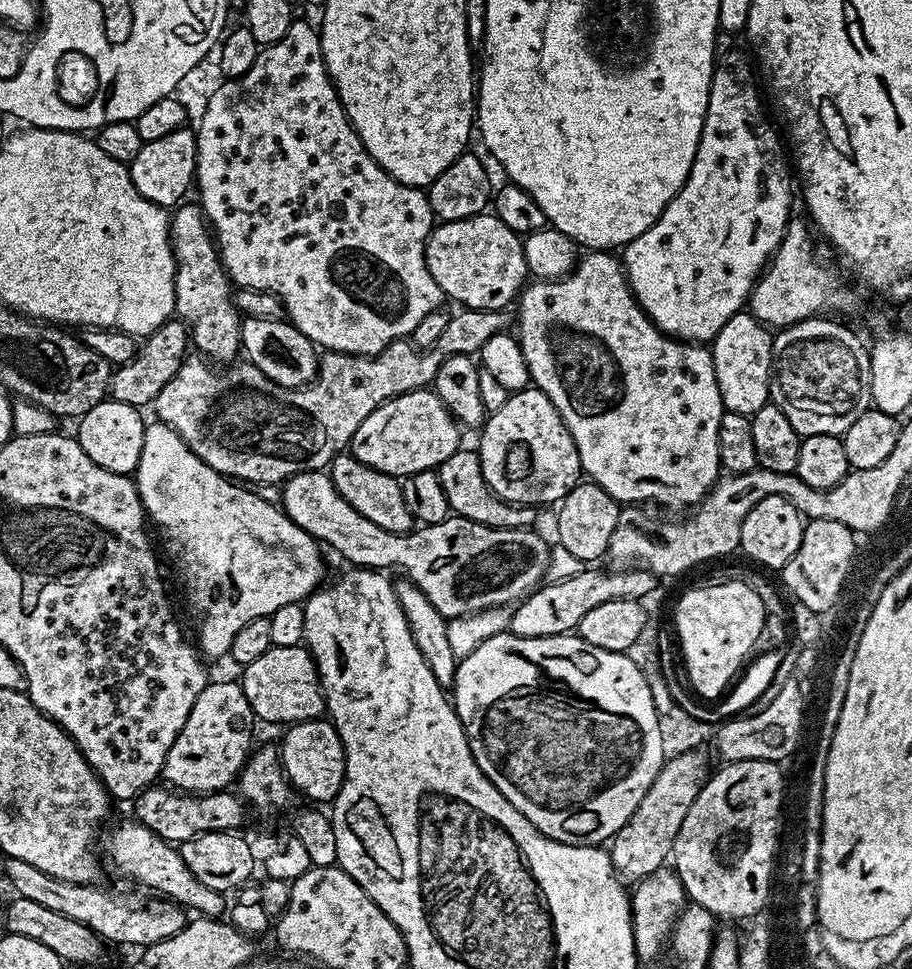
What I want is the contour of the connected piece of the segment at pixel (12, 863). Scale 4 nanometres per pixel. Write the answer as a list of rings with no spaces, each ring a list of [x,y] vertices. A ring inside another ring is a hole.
[[[10,856],[3,862],[5,863],[4,872],[8,875],[8,880],[12,883],[13,893],[16,896],[30,898],[30,902],[39,902],[41,906],[46,906],[46,910],[54,910],[54,914],[66,914],[66,918],[74,918],[74,922],[82,922],[82,926],[94,930],[94,934],[100,937],[101,941],[108,943],[109,940],[112,944],[140,944],[139,946],[147,946],[162,942],[184,929],[186,923],[185,909],[178,904],[173,904],[167,898],[157,898],[152,894],[144,894],[148,895],[144,897],[115,896],[112,892],[103,892],[102,889],[96,888],[100,886],[74,884],[54,878],[50,874],[38,870],[38,866],[30,866],[30,862],[22,862],[22,858]]]

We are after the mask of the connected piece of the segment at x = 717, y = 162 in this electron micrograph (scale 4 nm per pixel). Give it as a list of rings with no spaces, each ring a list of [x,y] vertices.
[[[734,50],[723,56],[716,67],[712,69],[706,118],[690,174],[678,190],[678,194],[664,207],[657,220],[641,236],[631,240],[622,249],[624,274],[628,278],[628,284],[632,287],[633,296],[640,303],[641,310],[652,319],[652,323],[661,332],[685,342],[707,345],[716,337],[718,330],[722,330],[722,326],[726,326],[726,322],[730,322],[730,318],[734,318],[734,314],[738,314],[749,303],[752,288],[759,280],[761,272],[768,267],[769,260],[772,259],[772,255],[786,234],[788,221],[794,216],[794,212],[792,212],[792,176],[788,173],[787,162],[784,161],[784,148],[780,145],[780,140],[776,137],[776,132],[772,129],[767,114],[764,113],[764,104],[760,101],[760,92],[756,89],[755,78],[752,77],[754,64],[749,57],[748,60],[740,53],[740,50]]]

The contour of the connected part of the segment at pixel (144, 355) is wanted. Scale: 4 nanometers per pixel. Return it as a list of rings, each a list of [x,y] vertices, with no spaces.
[[[178,318],[168,320],[158,330],[145,337],[132,359],[113,371],[109,384],[109,397],[135,408],[151,405],[166,383],[174,378],[189,348],[190,332],[187,325]]]

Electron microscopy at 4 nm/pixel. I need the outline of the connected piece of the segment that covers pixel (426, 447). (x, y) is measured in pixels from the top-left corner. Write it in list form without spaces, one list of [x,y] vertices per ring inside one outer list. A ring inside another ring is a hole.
[[[415,388],[393,400],[388,400],[352,435],[350,454],[359,464],[370,466],[387,476],[407,478],[416,472],[439,469],[450,454],[461,447],[461,425],[448,412],[435,391]]]

